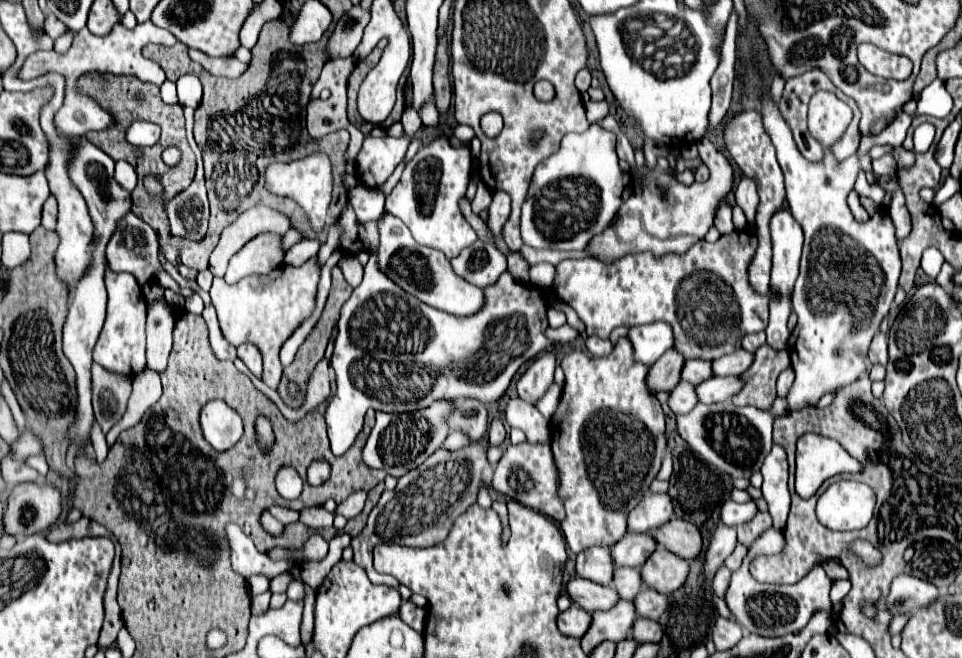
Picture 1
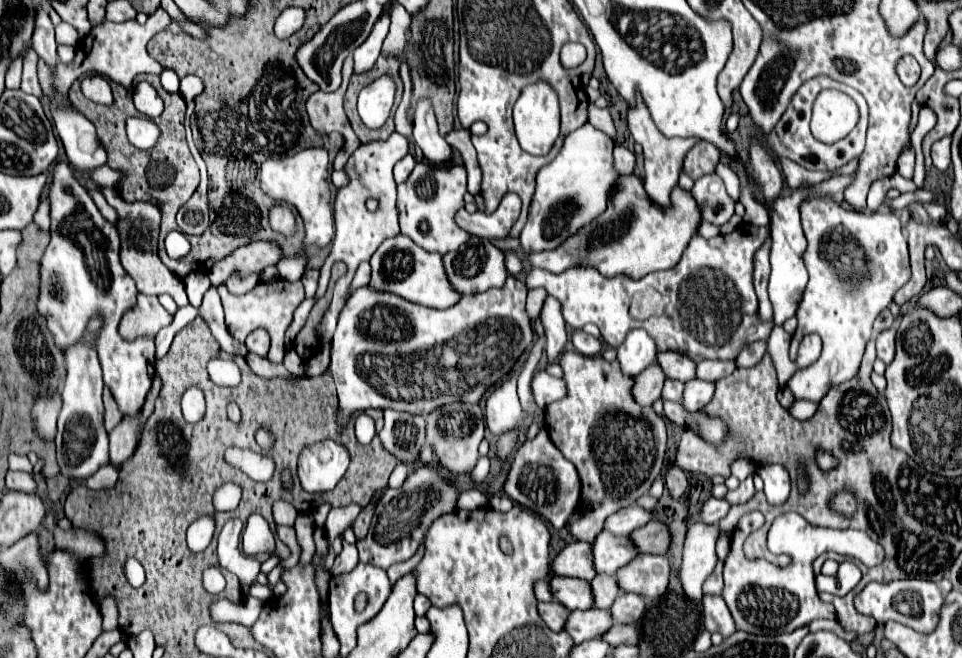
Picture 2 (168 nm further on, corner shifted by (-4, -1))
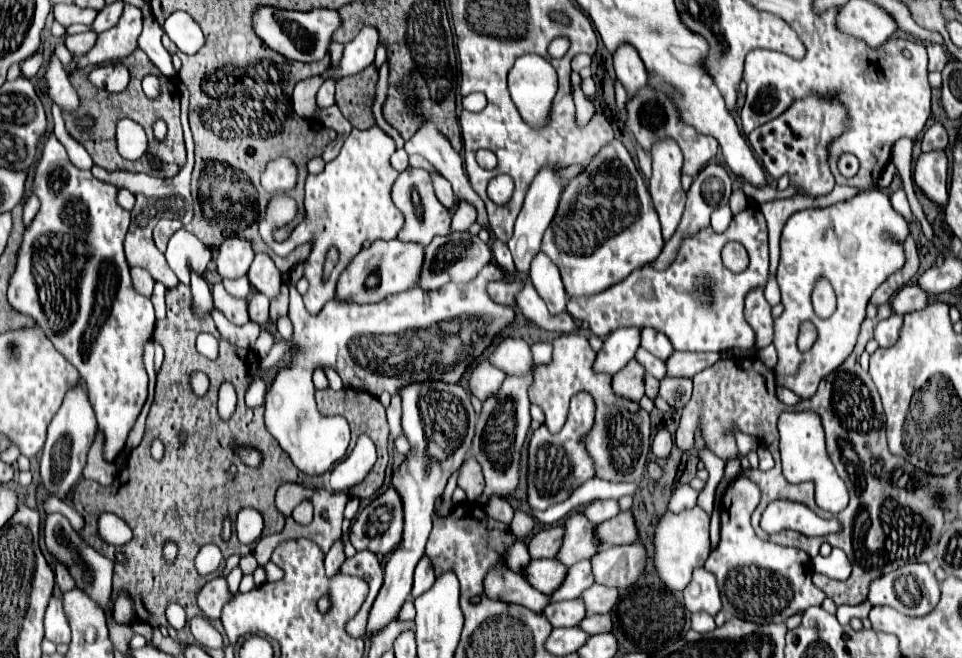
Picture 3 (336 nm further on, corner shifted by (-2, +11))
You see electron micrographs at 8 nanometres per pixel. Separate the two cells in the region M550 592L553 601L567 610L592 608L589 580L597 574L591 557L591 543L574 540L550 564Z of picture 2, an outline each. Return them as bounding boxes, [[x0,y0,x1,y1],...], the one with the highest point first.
[[550,540,597,581],[549,575,593,610]]

